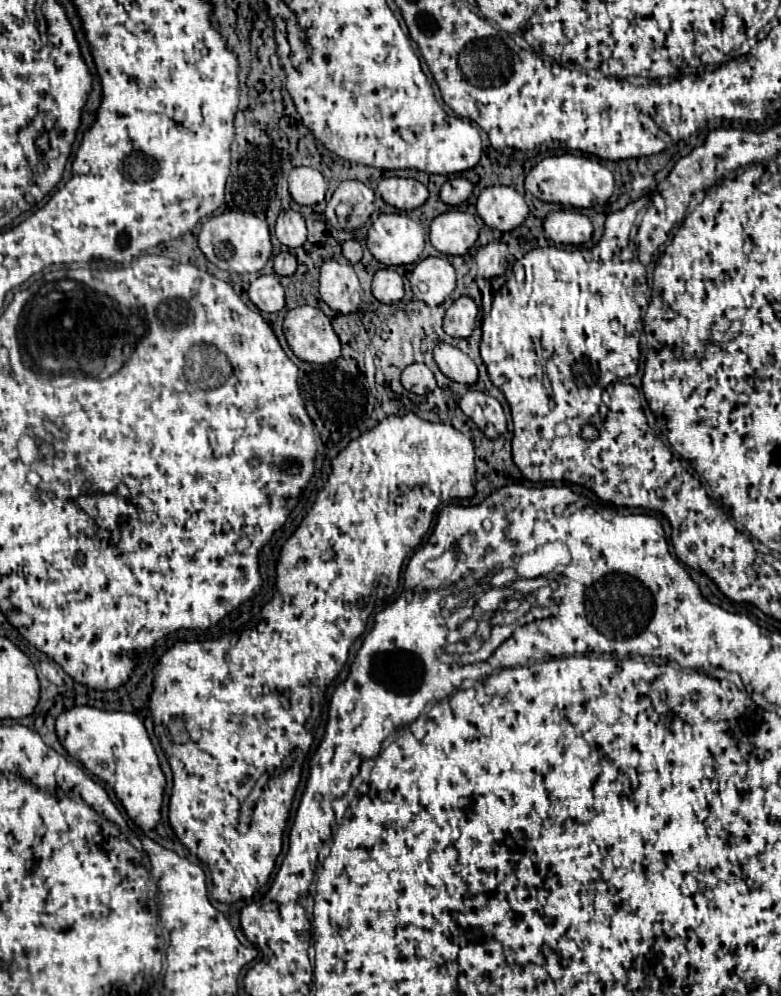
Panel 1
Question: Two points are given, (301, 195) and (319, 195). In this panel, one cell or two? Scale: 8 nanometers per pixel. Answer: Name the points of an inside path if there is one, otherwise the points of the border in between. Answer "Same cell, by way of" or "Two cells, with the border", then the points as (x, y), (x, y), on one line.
Same cell, by way of (310, 194)

